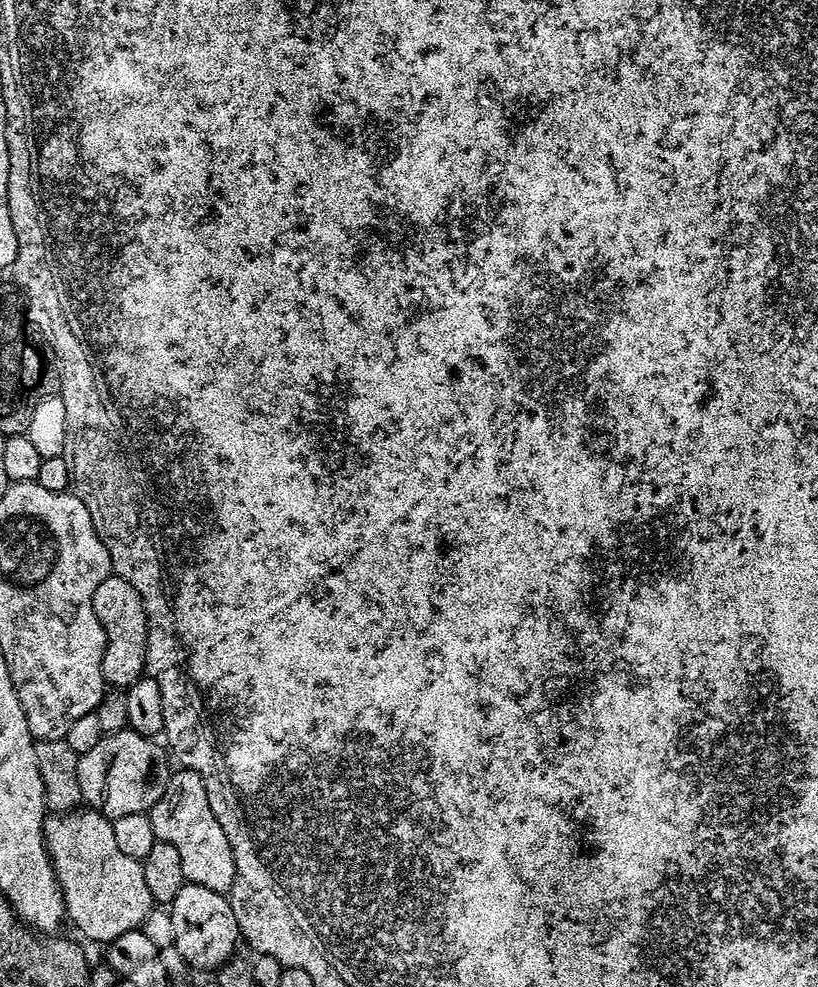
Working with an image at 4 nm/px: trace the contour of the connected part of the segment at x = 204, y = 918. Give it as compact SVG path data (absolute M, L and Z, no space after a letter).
M185 882L182 890L178 890L178 898L170 905L170 911L174 922L175 955L180 955L190 967L216 970L232 959L237 951L236 943L241 943L242 937L232 901L225 893Z

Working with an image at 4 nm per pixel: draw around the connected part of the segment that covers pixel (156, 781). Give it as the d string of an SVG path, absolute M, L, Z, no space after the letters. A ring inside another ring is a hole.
M131 730L105 734L98 746L80 753L78 786L81 797L111 821L122 818L122 814L148 812L154 802L162 798L162 790L166 790L170 775L169 753L156 743L153 737Z

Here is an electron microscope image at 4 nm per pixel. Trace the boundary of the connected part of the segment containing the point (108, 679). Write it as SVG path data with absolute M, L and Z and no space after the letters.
M109 574L94 590L94 614L102 622L106 638L106 650L102 658L102 674L105 685L116 690L127 690L145 675L148 663L148 619L142 598L130 582L118 574Z

